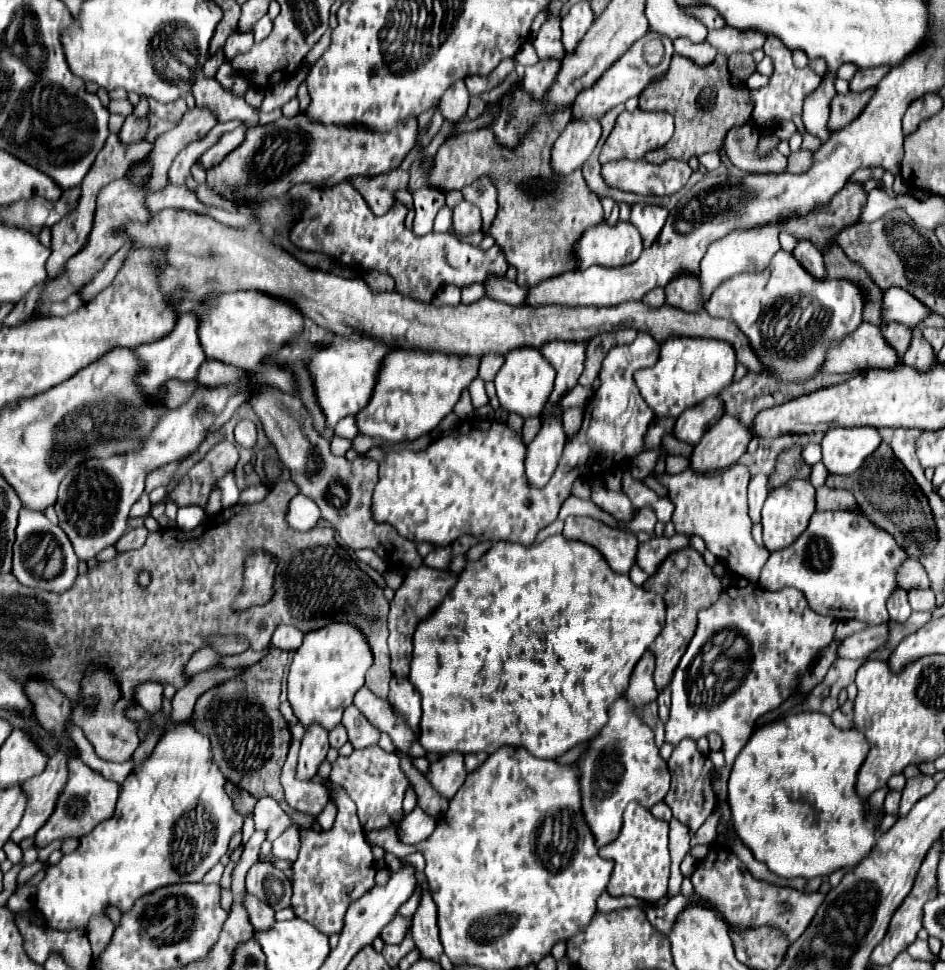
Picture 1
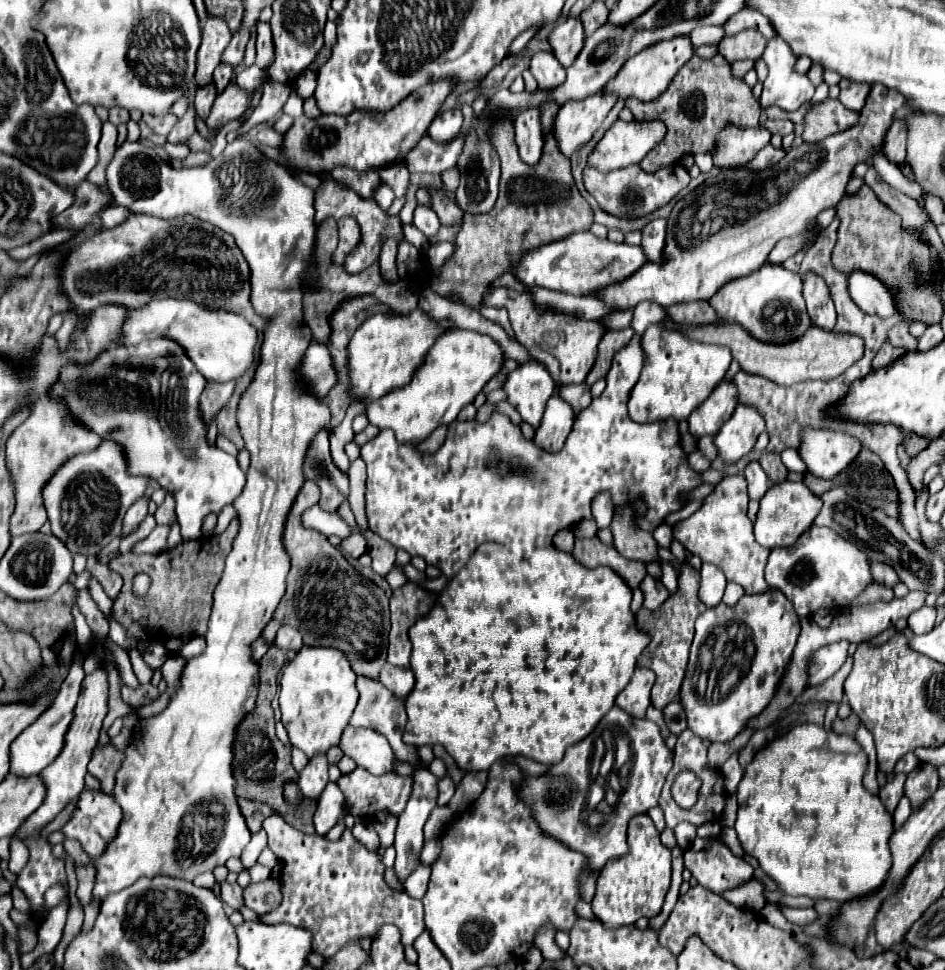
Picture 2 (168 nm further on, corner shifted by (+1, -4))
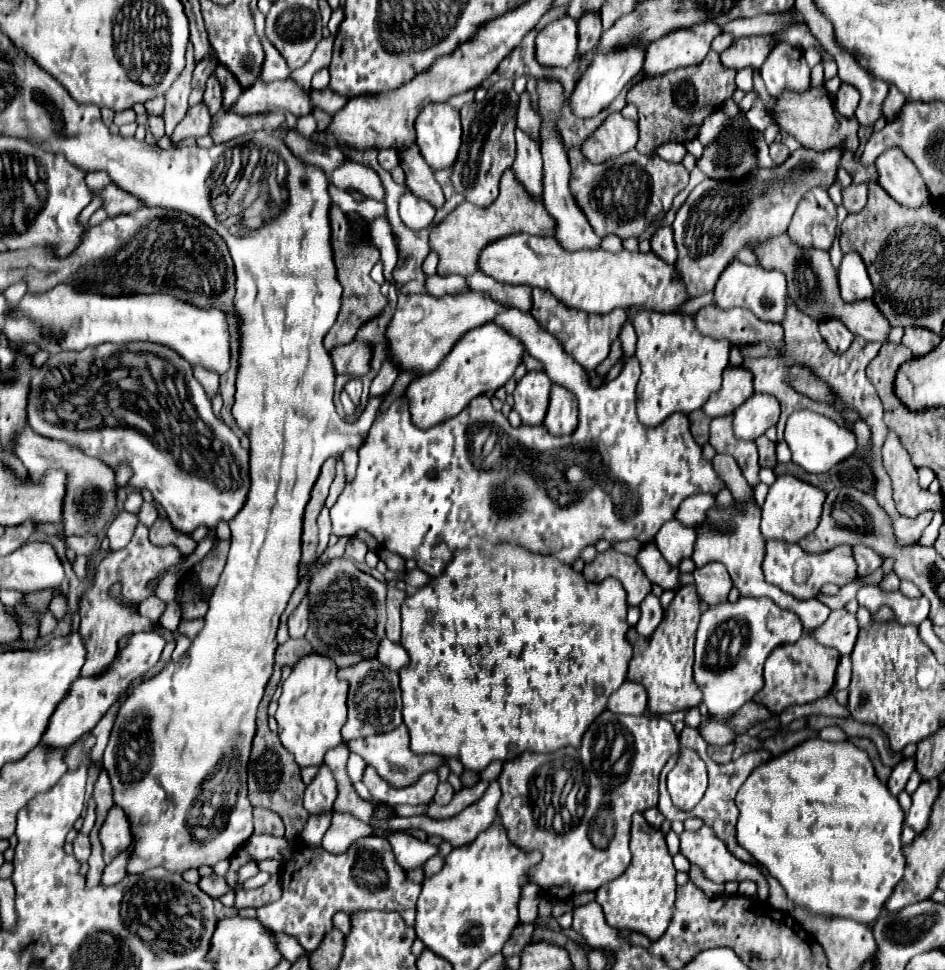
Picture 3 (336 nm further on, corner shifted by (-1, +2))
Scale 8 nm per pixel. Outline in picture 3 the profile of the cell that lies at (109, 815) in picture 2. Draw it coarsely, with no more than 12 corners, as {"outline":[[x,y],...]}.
{"outline":[[112,805],[100,827],[106,863],[132,843],[122,807]]}

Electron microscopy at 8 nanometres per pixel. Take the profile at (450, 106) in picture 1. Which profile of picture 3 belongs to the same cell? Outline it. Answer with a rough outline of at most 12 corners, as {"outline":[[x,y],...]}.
{"outline":[[432,103],[418,115],[416,143],[436,171],[460,149],[460,111]]}

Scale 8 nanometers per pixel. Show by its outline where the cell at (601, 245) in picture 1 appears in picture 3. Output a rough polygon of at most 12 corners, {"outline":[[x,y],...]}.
{"outline":[[518,233],[484,247],[500,283],[572,309],[672,313],[686,301],[652,251],[568,251]]}

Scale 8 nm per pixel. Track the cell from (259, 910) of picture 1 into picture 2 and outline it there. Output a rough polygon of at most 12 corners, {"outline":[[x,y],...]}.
{"outline":[[220,883],[220,899],[232,909],[244,905],[238,883]]}

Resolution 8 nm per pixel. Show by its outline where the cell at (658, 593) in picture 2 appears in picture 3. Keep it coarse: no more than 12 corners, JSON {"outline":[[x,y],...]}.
{"outline":[[648,593],[640,603],[636,629],[648,637],[664,617],[660,597]]}

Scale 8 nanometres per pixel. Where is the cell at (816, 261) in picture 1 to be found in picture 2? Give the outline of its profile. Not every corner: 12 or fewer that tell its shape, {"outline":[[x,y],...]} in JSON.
{"outline":[[808,273],[804,299],[812,325],[832,331],[834,303],[822,277]]}

